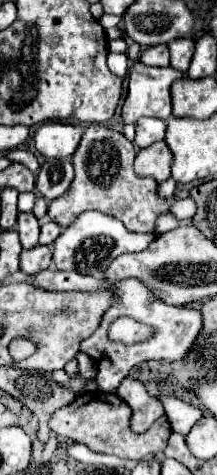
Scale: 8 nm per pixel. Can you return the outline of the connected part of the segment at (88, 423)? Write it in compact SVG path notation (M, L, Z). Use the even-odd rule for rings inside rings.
M93 391L93 393L79 395L71 405L55 411L55 415L49 419L49 429L57 435L63 435L67 439L87 445L95 453L109 453L109 455L117 455L121 459L143 459L149 453L161 455L165 451L167 439L171 435L169 419L161 417L159 421L153 423L153 427L149 431L137 435L129 429L131 416L132 409L115 393Z

